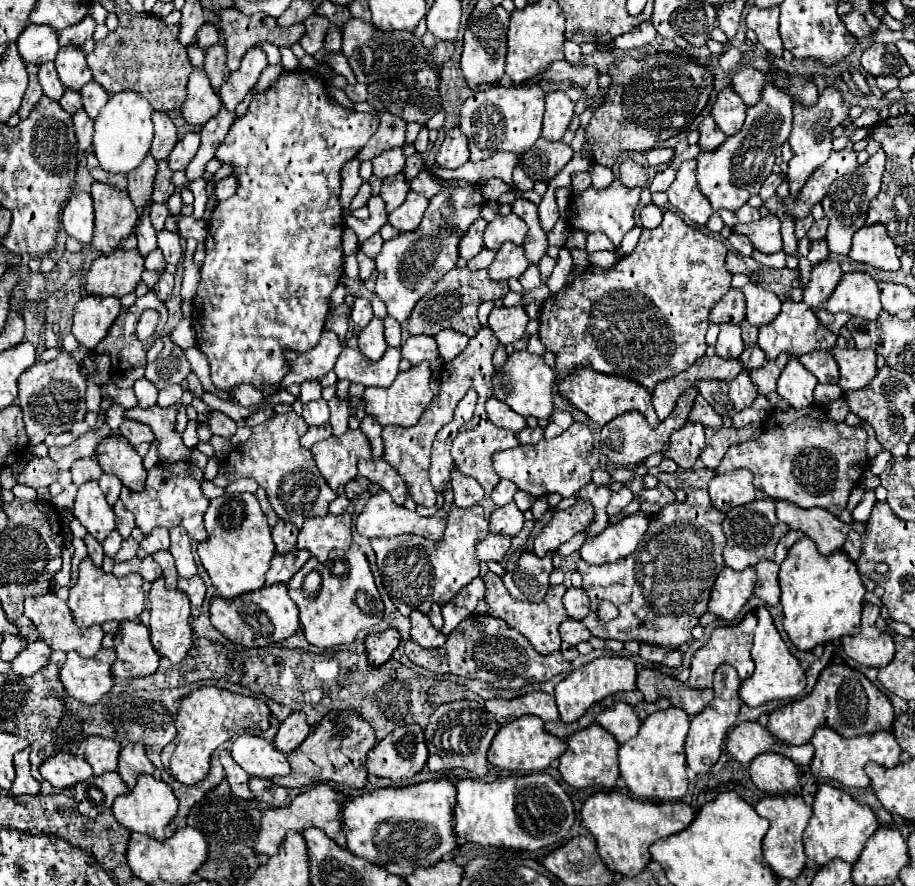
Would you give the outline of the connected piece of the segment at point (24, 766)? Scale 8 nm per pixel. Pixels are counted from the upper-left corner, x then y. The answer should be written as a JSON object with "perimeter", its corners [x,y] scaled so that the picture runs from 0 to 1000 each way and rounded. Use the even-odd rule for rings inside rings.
{"perimeter":[[[26,844],[24,849],[20,849],[15,853],[15,865],[17,865],[17,878],[13,883],[11,894],[22,898],[22,896],[42,896],[44,894],[44,885],[35,878],[33,874],[33,844]]]}

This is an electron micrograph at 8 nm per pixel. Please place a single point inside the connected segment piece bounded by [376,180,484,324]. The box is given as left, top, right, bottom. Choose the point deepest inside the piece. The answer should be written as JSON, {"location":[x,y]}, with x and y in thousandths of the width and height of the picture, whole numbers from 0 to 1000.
{"location":[447,299]}

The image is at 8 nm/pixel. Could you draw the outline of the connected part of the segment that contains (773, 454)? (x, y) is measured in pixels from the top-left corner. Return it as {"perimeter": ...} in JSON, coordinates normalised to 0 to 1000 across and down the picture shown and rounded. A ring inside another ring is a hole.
{"perimeter":[[[861,460],[842,467],[835,490],[828,497],[802,501],[796,506],[783,533],[800,533],[815,528],[824,535],[826,553],[846,564],[859,564],[874,573],[901,573],[916,582],[927,567],[931,551],[949,528],[946,488],[927,479],[911,479],[901,472],[901,465]]]}

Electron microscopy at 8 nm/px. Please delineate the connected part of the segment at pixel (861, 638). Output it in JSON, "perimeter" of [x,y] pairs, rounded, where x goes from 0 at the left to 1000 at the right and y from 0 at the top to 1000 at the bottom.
{"perimeter":[[[944,682],[942,688],[942,711],[936,718],[922,718],[922,736],[946,754],[964,754],[977,740],[977,722],[957,709],[957,698],[962,686],[955,682]]]}

